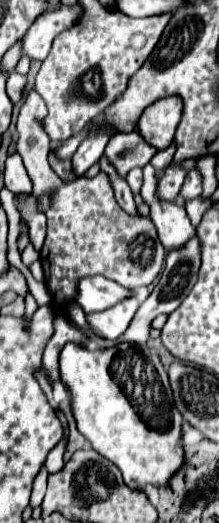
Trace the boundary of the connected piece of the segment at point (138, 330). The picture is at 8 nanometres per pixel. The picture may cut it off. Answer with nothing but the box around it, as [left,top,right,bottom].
[95,235,201,347]

